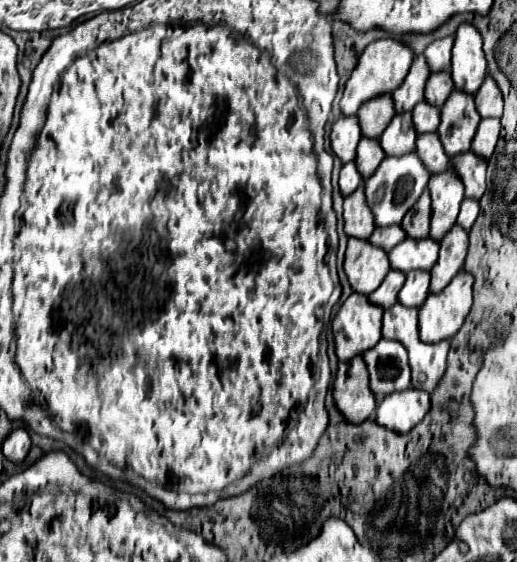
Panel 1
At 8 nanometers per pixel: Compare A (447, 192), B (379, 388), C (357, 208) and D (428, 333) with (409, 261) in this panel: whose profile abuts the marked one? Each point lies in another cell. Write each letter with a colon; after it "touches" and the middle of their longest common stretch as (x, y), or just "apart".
A: touches (434, 238)
B: apart
C: apart
D: apart

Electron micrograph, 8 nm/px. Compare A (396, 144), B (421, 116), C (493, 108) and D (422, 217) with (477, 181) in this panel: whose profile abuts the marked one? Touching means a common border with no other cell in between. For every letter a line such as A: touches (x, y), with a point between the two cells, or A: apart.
A: apart
B: apart
C: apart
D: apart

